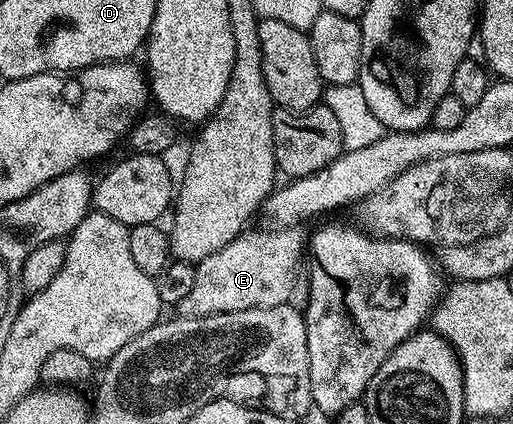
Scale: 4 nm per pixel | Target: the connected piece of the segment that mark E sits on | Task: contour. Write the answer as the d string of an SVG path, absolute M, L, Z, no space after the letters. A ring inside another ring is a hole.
M272 227L268 229L260 229L257 233L245 231L230 243L226 243L226 247L214 251L214 255L206 255L206 259L199 261L194 275L194 287L186 294L186 299L180 301L179 312L185 317L205 317L230 311L265 309L266 307L288 304L290 289L306 253L306 233L303 233L303 228L300 227Z

